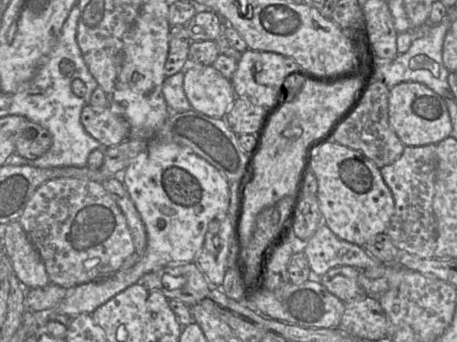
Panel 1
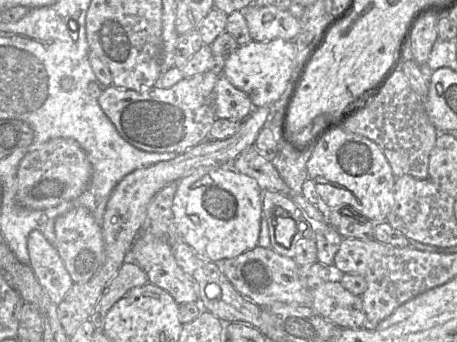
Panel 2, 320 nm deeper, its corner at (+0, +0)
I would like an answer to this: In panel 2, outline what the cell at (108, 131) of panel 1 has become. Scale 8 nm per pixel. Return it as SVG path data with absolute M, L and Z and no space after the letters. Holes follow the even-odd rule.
M211 71L184 77L170 88L151 87L143 91L109 86L97 99L99 106L119 135L132 146L148 152L183 153L209 138L217 119L214 87L220 75Z

